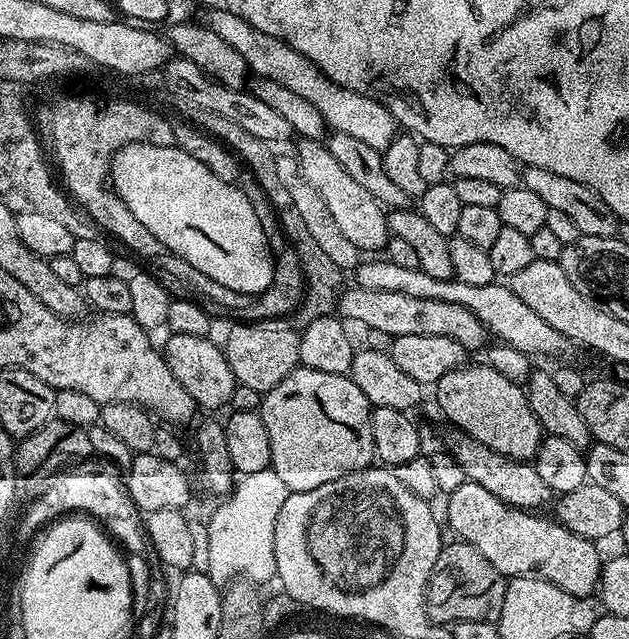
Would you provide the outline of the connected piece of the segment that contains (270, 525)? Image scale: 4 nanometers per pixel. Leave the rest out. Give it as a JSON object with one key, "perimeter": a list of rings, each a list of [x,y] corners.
{"perimeter":[[[269,467],[259,472],[241,476],[234,490],[210,517],[206,529],[206,564],[209,579],[223,588],[234,580],[250,580],[263,585],[277,578],[275,531],[277,514],[287,500],[289,491],[284,481]]]}

